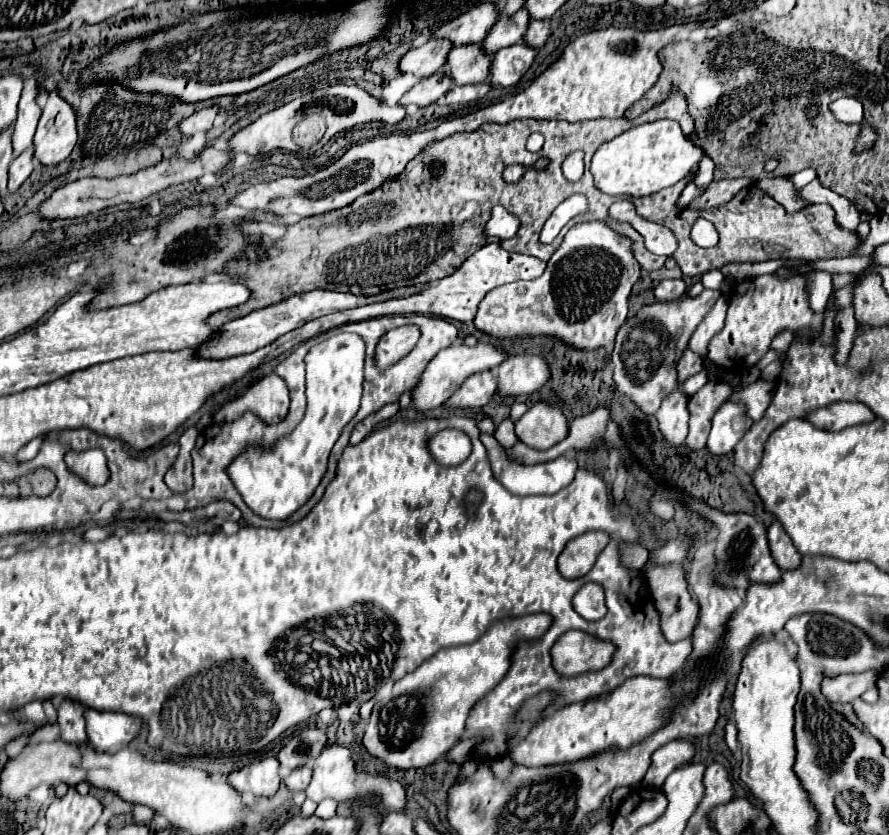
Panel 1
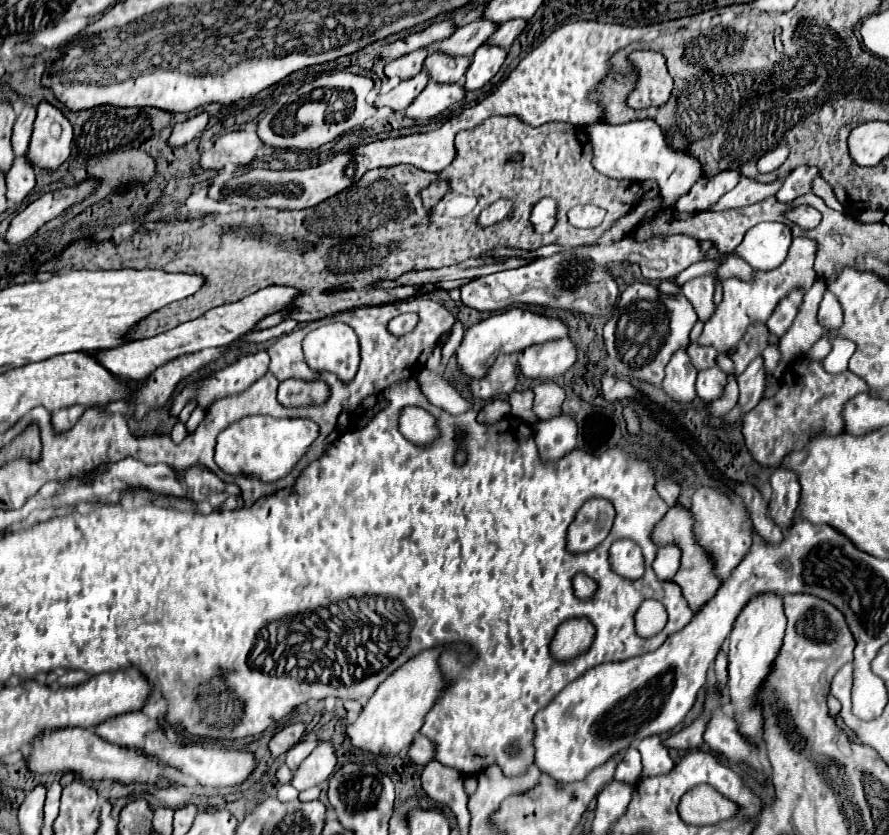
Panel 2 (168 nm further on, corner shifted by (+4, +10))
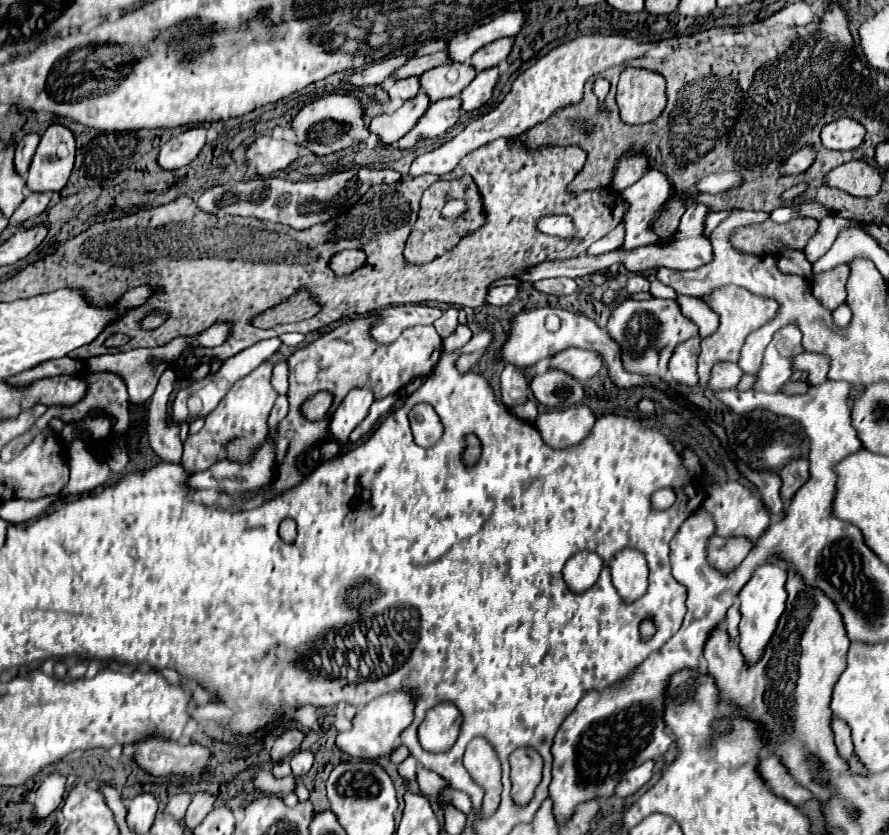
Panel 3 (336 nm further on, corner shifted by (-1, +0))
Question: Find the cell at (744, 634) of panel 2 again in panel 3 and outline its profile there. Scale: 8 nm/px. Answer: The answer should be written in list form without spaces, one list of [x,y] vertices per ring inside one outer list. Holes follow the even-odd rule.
[[[762,565],[754,571],[752,579],[744,585],[744,589],[740,591],[738,599],[740,599],[740,613],[742,613],[742,621],[740,621],[740,651],[744,657],[746,667],[752,667],[754,663],[758,663],[758,659],[762,657],[762,649],[766,649],[766,643],[770,643],[776,627],[778,627],[778,619],[782,617],[784,609],[786,609],[786,571],[778,565]]]

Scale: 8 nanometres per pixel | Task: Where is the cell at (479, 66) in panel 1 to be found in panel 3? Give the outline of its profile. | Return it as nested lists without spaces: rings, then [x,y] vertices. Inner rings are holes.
[[[446,63],[420,75],[420,85],[430,95],[430,101],[456,97],[476,77],[474,67],[468,63]]]

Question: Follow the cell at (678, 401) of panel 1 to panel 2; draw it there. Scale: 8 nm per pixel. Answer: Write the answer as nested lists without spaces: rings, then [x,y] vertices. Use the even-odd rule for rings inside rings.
[[[681,347],[679,351],[673,353],[671,361],[665,367],[663,391],[675,401],[689,403],[695,399],[695,379],[697,379],[697,369],[689,361],[687,347]]]

